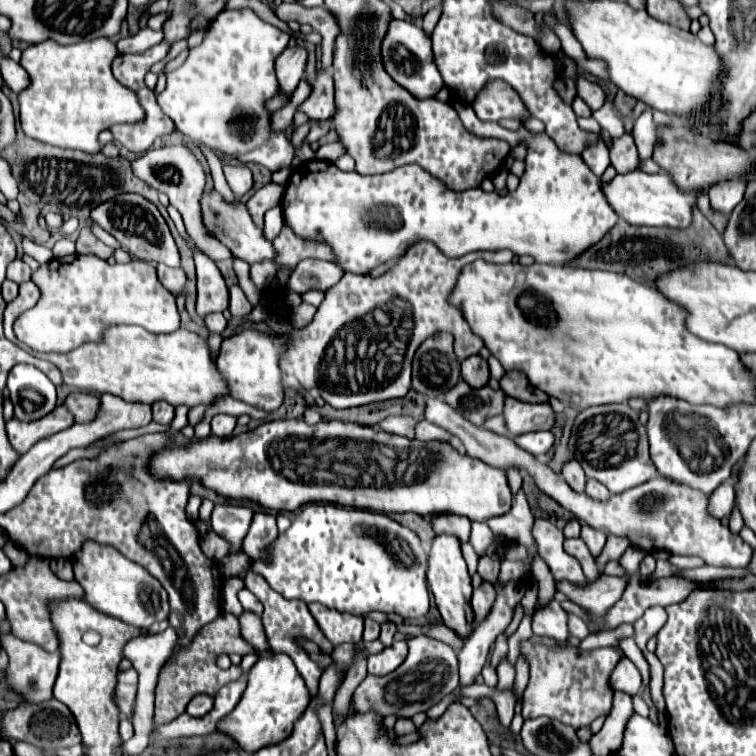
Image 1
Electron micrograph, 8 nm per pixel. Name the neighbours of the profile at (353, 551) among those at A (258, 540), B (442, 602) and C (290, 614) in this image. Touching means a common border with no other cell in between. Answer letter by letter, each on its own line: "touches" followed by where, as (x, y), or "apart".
A: touches (268, 551)
B: touches (426, 570)
C: touches (277, 591)

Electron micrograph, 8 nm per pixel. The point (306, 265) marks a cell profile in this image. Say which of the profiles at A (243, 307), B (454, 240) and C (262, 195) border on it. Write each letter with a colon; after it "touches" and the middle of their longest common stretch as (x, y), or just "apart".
A: apart
B: touches (338, 266)
C: apart

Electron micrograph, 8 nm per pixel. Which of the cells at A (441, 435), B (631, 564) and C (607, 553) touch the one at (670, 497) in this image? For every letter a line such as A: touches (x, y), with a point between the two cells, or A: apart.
A: touches (438, 425)
B: touches (639, 548)
C: touches (621, 536)

